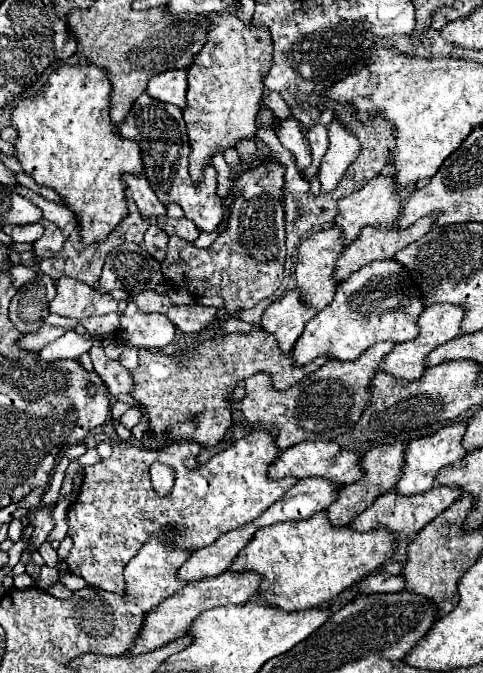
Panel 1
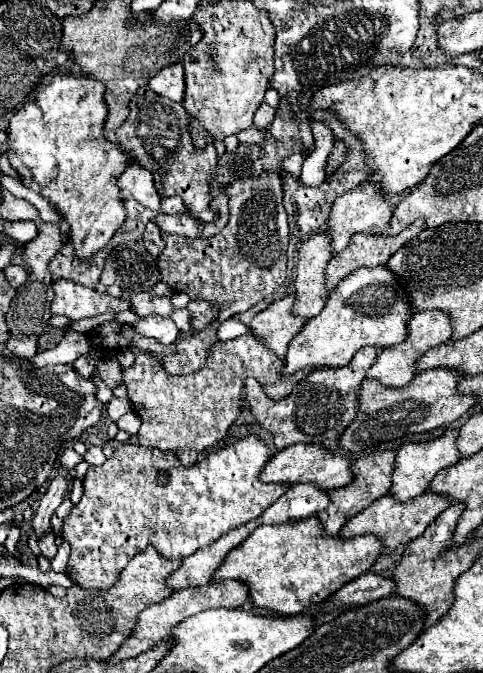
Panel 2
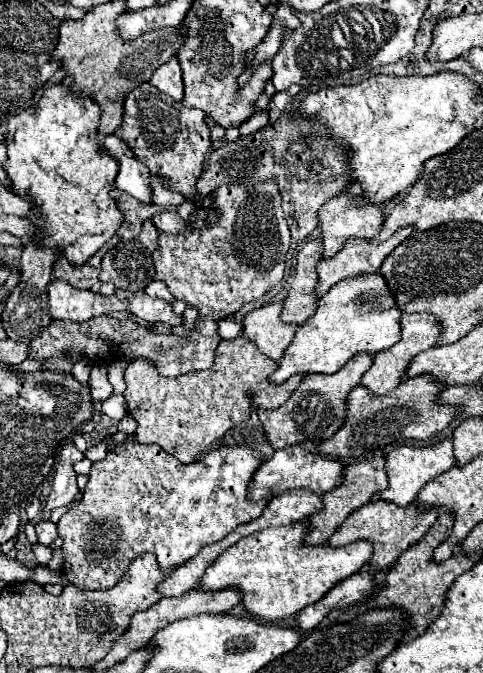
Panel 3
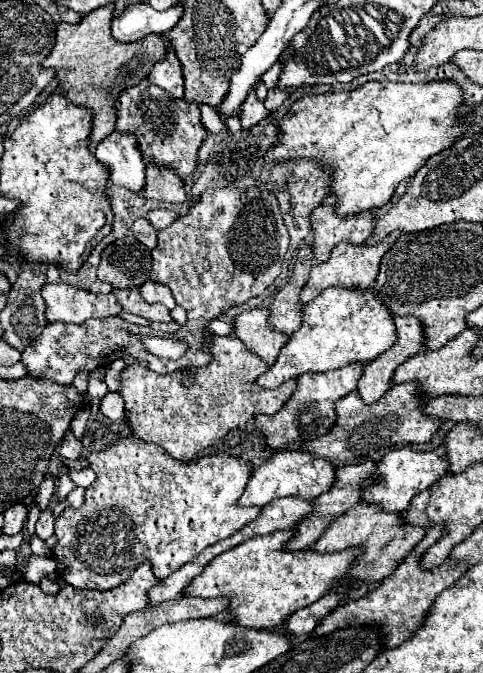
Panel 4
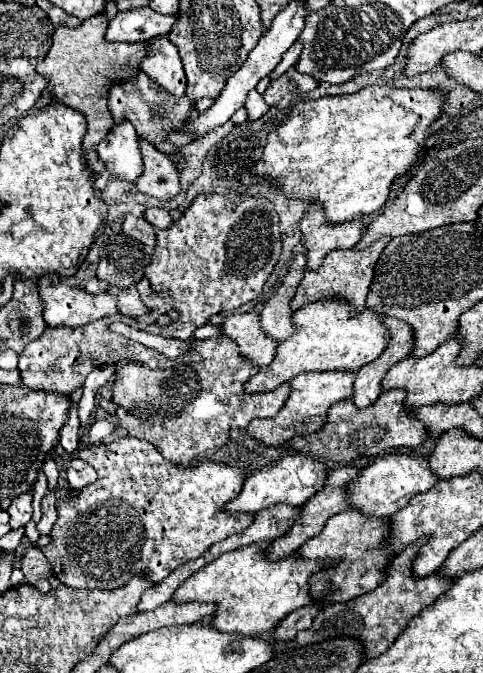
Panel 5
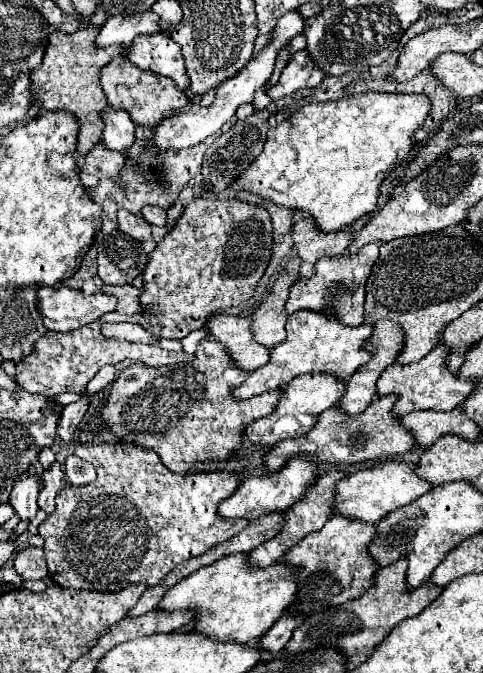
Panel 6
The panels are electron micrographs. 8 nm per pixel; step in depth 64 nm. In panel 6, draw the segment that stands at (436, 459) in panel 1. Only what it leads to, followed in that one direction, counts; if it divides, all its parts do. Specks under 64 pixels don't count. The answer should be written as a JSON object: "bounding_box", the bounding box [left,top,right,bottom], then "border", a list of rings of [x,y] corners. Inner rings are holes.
{"bounding_box":[334,460,432,524],"border":[[[386,460],[372,468],[358,470],[338,482],[334,514],[364,520],[368,524],[378,524],[388,512],[410,504],[418,496],[426,494],[430,488],[432,488],[432,484],[428,484],[428,482],[424,482],[424,478],[416,476],[416,464],[404,462],[404,460]]]}

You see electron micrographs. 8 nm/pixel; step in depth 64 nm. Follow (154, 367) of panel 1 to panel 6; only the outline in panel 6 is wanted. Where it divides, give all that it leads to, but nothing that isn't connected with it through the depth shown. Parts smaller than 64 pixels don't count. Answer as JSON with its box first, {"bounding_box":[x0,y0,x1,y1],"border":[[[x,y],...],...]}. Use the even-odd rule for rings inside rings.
{"bounding_box":[102,338,282,474],"border":[[[206,338],[198,344],[196,358],[178,366],[164,366],[164,368],[150,368],[142,362],[136,362],[120,372],[120,376],[112,382],[108,402],[102,410],[102,424],[114,434],[118,440],[130,440],[136,444],[142,444],[146,448],[152,448],[160,460],[170,468],[172,472],[186,474],[194,468],[196,462],[202,460],[224,460],[230,456],[234,448],[240,446],[240,438],[244,428],[254,418],[264,418],[270,412],[274,412],[282,390],[264,392],[260,396],[252,396],[248,400],[236,400],[232,396],[232,388],[240,386],[248,378],[248,370],[242,370],[234,364],[234,360],[228,356],[228,350],[218,340]]]}

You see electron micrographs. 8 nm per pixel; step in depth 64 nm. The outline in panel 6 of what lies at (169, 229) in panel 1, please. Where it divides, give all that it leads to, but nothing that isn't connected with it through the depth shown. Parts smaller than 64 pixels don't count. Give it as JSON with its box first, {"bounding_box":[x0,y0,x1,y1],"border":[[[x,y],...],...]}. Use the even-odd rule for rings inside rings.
{"bounding_box":[142,206,168,226],"border":[[[146,206],[142,208],[142,216],[148,224],[154,224],[154,226],[166,226],[168,224],[168,218],[166,218],[166,210],[160,208],[160,206]]]}

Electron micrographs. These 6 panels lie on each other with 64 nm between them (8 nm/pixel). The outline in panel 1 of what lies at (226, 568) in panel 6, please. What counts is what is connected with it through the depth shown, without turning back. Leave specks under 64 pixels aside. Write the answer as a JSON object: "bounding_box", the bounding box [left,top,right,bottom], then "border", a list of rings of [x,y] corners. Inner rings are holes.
{"bounding_box":[230,510,398,610],"border":[[[326,510],[300,522],[278,522],[260,528],[252,542],[232,562],[230,572],[254,570],[264,574],[258,588],[262,600],[282,610],[306,610],[336,598],[346,588],[380,568],[398,550],[398,540],[386,528],[356,532],[350,526],[332,526]]]}

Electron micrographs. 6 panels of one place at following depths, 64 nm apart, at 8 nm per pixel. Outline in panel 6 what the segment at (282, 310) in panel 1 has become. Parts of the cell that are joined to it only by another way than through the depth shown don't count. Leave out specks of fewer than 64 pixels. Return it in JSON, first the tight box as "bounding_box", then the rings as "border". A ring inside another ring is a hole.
{"bounding_box":[208,316,270,370],"border":[[[214,316],[208,320],[210,336],[220,340],[232,360],[246,370],[256,370],[270,360],[270,348],[252,340],[252,318],[250,316]]]}

